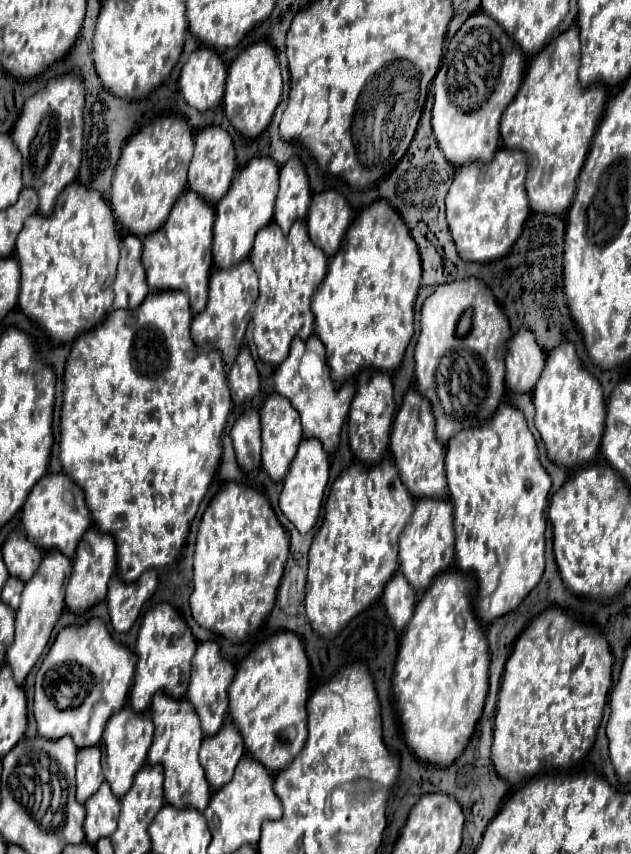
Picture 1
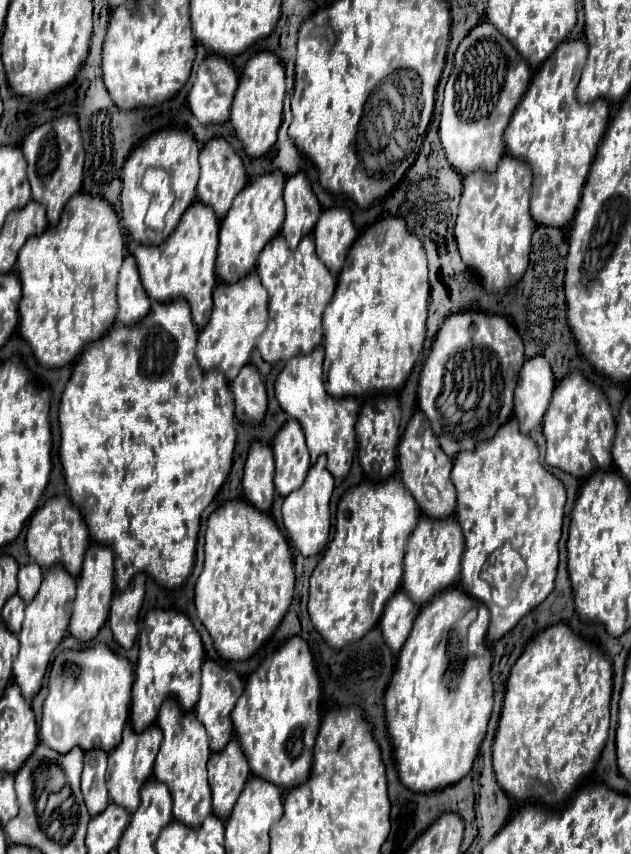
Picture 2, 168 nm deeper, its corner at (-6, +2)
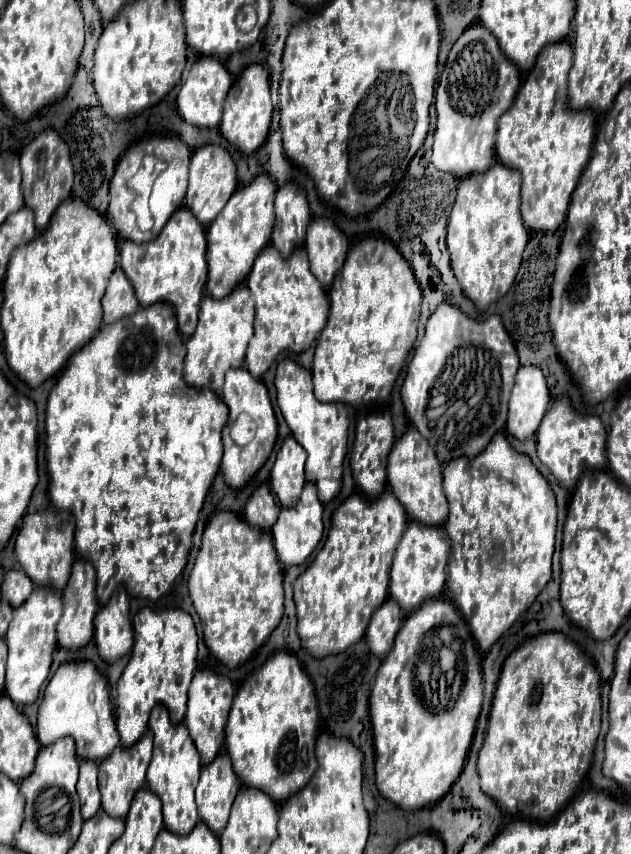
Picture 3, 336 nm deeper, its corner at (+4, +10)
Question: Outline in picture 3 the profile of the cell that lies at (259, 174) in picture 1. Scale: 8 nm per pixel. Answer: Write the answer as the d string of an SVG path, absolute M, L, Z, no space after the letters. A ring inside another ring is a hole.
M259 174L247 188L241 188L233 194L233 200L225 206L225 212L217 216L213 228L207 232L207 266L209 278L205 290L211 298L229 296L235 286L239 286L251 272L255 256L271 242L273 222L275 222L275 192L277 184L267 176Z

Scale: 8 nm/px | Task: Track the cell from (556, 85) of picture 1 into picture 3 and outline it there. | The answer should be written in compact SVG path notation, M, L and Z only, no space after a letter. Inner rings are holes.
M567 42L549 44L517 92L513 106L501 116L497 128L497 160L507 168L521 172L523 224L535 232L555 232L563 224L569 198L593 152L593 112L575 112L567 108L567 76L571 66L573 48Z

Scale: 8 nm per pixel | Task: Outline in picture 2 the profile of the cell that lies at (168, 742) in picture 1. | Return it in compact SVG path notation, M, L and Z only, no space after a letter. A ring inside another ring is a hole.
M167 698L159 710L157 724L163 732L163 744L155 760L153 776L169 786L173 796L173 818L183 824L199 824L211 812L211 790L207 782L207 756L211 754L203 724L195 720L193 712L181 710L175 698Z

